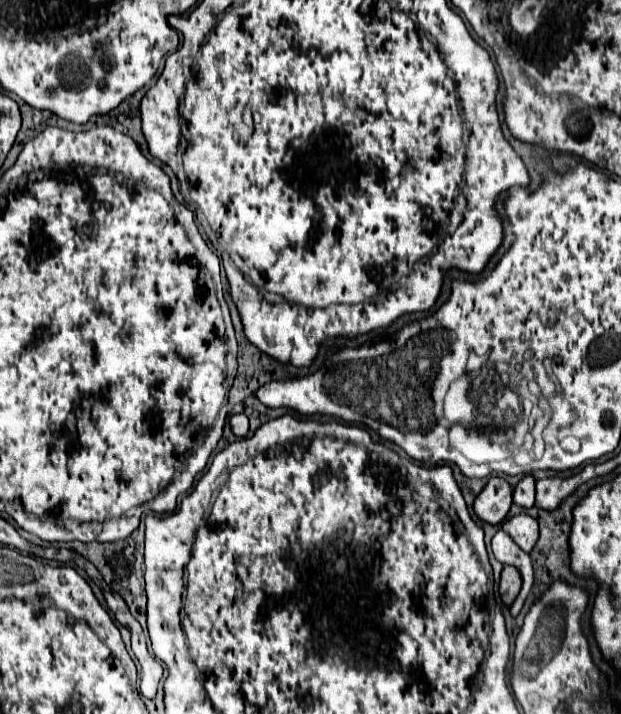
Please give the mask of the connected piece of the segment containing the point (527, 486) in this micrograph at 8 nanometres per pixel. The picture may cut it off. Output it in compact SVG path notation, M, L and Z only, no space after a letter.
M523 477L517 483L517 487L513 491L513 503L521 505L525 509L535 505L535 481L533 481L533 477Z

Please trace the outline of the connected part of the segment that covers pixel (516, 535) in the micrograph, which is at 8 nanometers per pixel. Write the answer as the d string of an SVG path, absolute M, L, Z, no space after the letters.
M519 513L519 515L511 517L511 519L507 519L501 525L501 529L527 553L533 549L533 545L539 539L539 525L527 513Z

